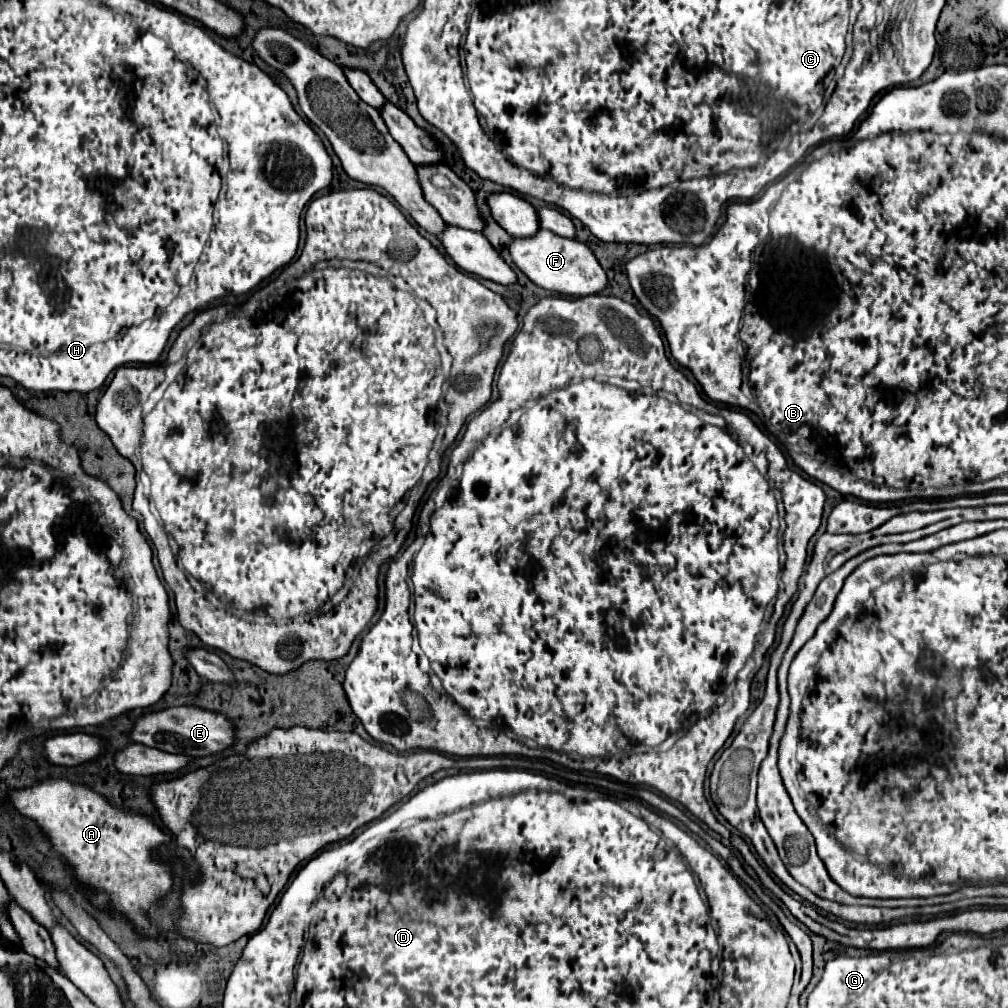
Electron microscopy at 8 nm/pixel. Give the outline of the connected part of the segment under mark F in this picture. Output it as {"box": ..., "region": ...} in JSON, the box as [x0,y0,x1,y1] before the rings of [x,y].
{"box":[509,230,607,296],"region":[[[539,230],[529,238],[511,238],[509,254],[513,264],[537,286],[565,296],[587,296],[601,292],[607,284],[605,270],[599,266],[595,254],[577,240],[555,236],[551,230]]]}

